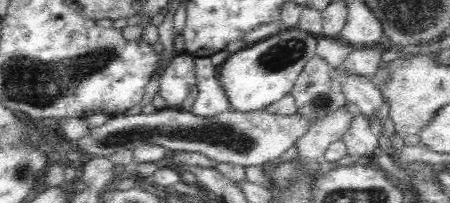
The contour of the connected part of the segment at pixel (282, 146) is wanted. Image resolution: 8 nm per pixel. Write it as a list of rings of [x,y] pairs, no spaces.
[[[172,108],[158,110],[152,115],[114,115],[101,127],[77,140],[80,152],[106,157],[113,153],[132,150],[143,144],[159,145],[169,151],[201,153],[215,162],[248,167],[265,167],[293,147],[307,129],[301,115],[272,115],[266,110],[239,112],[229,109],[214,117],[194,115],[191,111]]]

